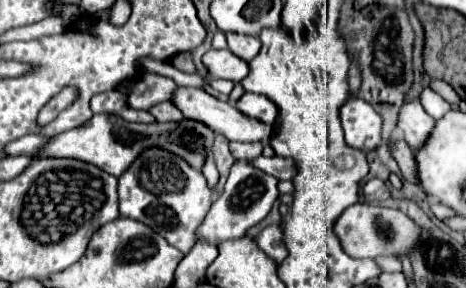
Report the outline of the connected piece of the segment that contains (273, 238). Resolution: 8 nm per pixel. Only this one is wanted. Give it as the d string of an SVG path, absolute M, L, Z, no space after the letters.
M279 223L265 227L259 235L257 235L257 245L269 255L273 257L277 263L281 263L287 257L287 247L283 241L283 229Z

